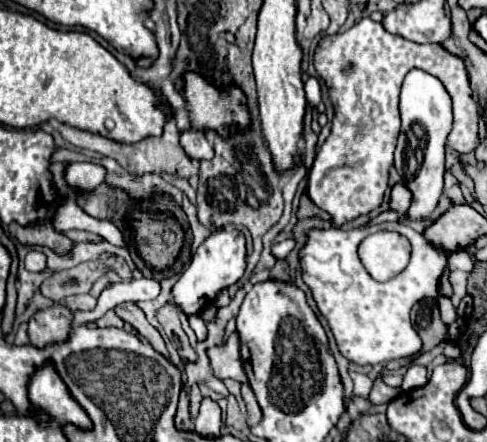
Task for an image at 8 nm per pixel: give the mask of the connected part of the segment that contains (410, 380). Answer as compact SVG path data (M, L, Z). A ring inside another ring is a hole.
M411 365L411 367L407 369L407 375L405 375L401 387L403 387L403 391L413 391L413 389L425 385L425 383L427 383L427 371L425 371L425 367L421 367L421 365Z

